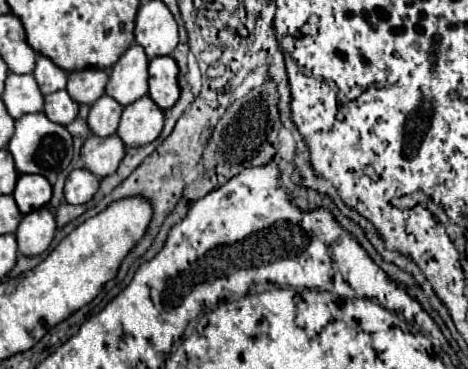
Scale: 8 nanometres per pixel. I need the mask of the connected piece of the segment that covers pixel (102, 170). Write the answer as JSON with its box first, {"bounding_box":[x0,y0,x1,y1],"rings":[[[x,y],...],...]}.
{"bounding_box":[81,135,125,177],"rings":[[[89,135],[81,147],[83,169],[89,169],[97,177],[113,175],[123,155],[125,155],[125,145],[117,135],[103,137],[103,139]]]}

